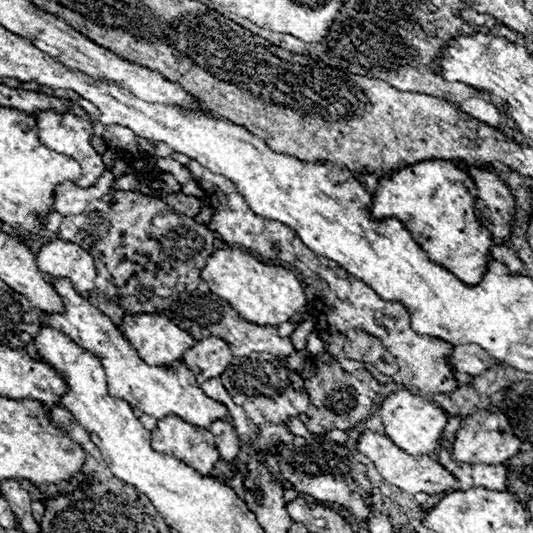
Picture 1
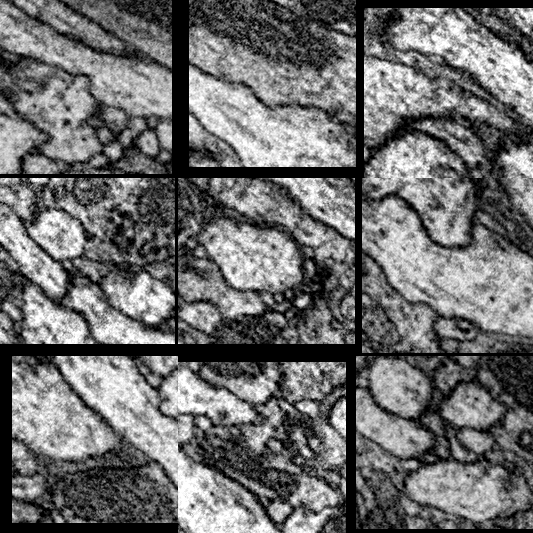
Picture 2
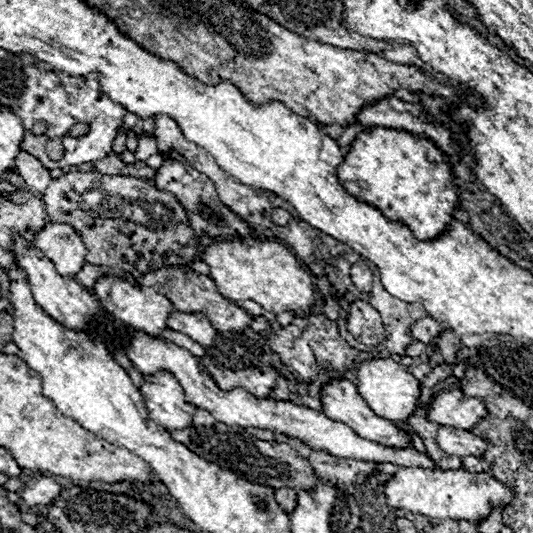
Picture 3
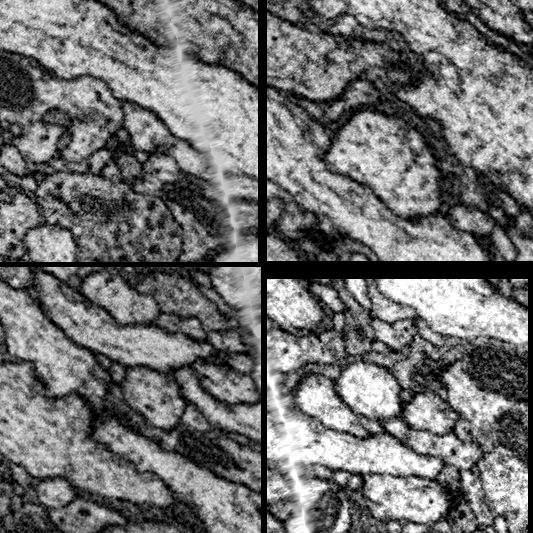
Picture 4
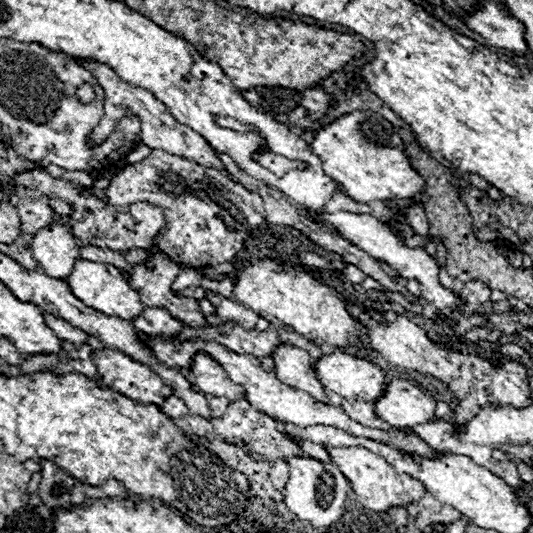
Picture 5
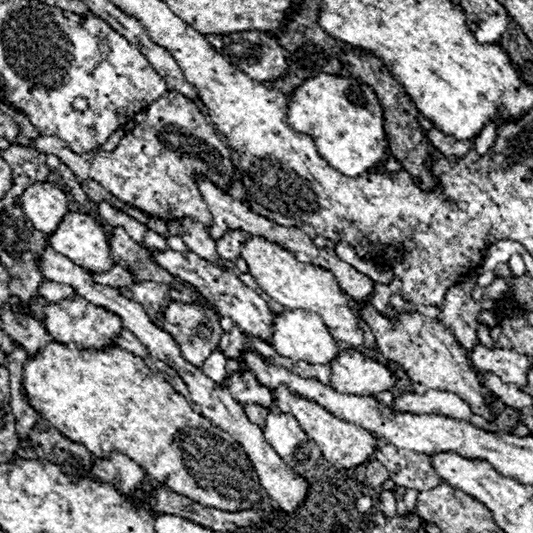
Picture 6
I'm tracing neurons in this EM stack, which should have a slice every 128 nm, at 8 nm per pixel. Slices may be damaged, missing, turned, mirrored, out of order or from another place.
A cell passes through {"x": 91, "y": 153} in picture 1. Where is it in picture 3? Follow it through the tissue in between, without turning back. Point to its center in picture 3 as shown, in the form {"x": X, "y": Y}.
{"x": 35, "y": 96}

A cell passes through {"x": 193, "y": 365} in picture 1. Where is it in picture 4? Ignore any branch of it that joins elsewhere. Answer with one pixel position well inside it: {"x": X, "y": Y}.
{"x": 193, "y": 328}

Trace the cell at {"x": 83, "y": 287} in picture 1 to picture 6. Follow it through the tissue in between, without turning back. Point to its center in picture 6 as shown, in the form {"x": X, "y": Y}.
{"x": 45, "y": 204}

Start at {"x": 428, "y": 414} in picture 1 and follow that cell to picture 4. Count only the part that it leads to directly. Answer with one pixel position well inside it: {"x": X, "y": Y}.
{"x": 374, "y": 392}

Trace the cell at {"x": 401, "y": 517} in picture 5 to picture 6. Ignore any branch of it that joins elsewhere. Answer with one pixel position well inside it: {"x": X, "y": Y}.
{"x": 376, "y": 477}

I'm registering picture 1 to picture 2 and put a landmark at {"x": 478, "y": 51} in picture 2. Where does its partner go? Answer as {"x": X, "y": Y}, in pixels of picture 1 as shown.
{"x": 479, "y": 73}

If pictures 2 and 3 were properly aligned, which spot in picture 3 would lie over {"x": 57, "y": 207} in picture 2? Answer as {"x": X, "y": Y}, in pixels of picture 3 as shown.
{"x": 60, "y": 219}

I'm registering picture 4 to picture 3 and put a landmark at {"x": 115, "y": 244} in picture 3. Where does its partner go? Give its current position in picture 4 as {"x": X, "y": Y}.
{"x": 108, "y": 245}

